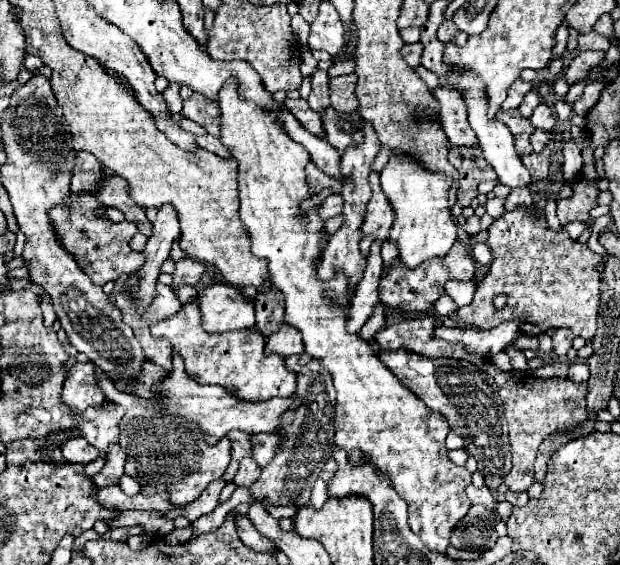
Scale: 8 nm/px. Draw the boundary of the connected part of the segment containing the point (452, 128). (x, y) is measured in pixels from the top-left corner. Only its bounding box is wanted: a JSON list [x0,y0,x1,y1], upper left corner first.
[432,87,476,145]

